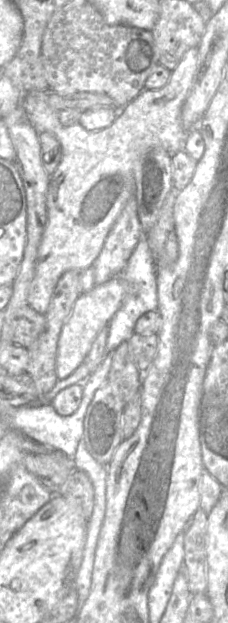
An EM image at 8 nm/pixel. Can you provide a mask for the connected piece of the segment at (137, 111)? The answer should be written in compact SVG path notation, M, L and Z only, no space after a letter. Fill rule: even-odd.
M198 49L185 52L176 68L171 71L167 84L156 90L143 90L136 98L121 108L114 122L100 130L86 130L79 123L64 126L58 111L47 103L48 91L30 91L22 98L28 119L37 133L53 134L62 147L62 157L56 170L50 175L47 190L47 222L38 247L34 278L30 284L27 302L36 312L44 315L59 278L68 270L84 271L98 257L104 241L121 214L129 197L135 195L134 165L138 158L154 147L165 149L170 155L183 150L189 130L183 126L181 111L183 103L196 80Z

